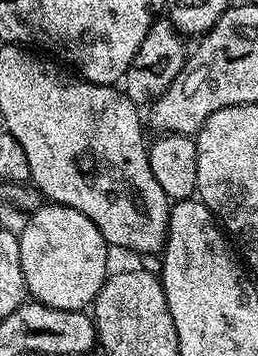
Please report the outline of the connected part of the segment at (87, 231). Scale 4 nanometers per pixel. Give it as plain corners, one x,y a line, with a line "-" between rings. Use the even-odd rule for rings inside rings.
56,203
42,204
40,209
28,214
26,221
29,222
19,229
19,259
23,267
23,279
28,296
34,301
41,301
47,307
56,309
84,310
92,306
111,269
109,266
111,246
103,239
99,227
95,227
95,223
87,219
87,215

